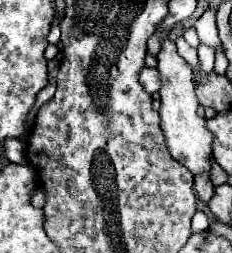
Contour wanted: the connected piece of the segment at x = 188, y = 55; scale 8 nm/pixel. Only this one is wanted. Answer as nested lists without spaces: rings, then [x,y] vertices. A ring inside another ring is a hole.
[[[180,36],[178,40],[176,40],[176,46],[178,46],[178,52],[182,54],[182,58],[192,66],[192,68],[196,68],[198,66],[198,55],[196,48],[192,48],[192,46],[188,46],[188,42]]]

